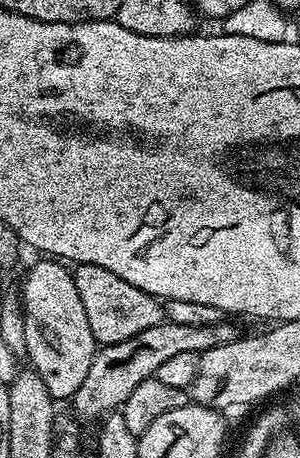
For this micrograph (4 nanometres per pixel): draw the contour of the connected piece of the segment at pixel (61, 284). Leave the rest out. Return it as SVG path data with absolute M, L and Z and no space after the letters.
M54 257L39 258L39 263L30 267L26 280L21 280L20 294L22 303L24 343L27 345L29 366L48 385L48 393L55 401L73 400L76 389L84 385L88 369L92 369L92 357L96 350L92 325L88 325L88 313L80 302L80 293L76 293L76 281L71 268L65 262Z

